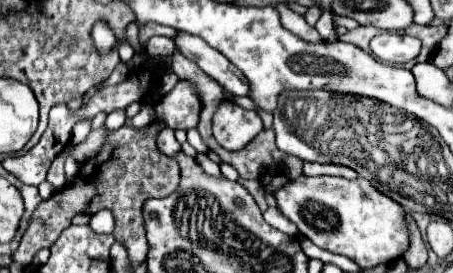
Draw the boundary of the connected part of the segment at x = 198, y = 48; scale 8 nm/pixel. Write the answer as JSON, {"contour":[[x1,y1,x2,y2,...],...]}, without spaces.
{"contour":[[177,31,173,41,181,55,185,55,189,61,197,63,219,85,223,85,225,89,229,89,235,95,247,95,247,91,249,91,247,79,235,65,231,65,225,59,225,55,211,49,203,39,199,39,191,33,185,33,185,31]]}

